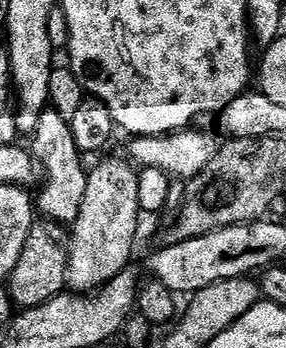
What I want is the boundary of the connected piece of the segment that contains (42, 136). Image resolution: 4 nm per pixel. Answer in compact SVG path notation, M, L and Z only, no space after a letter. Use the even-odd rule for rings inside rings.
M48 106L37 122L37 130L30 133L29 140L29 151L41 169L39 196L37 192L38 215L64 226L74 225L75 219L81 214L81 204L85 202L89 168L83 165L85 156L73 138L71 122L61 118L55 108Z

